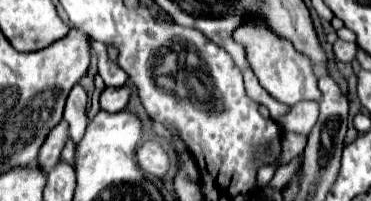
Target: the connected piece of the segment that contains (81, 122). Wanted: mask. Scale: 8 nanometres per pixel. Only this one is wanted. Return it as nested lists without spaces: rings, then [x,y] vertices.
[[[74,85],[74,91],[68,95],[66,109],[64,109],[64,121],[68,123],[70,135],[72,135],[74,141],[80,141],[82,139],[84,129],[88,125],[88,119],[86,119],[86,103],[88,103],[86,91],[80,85]]]

